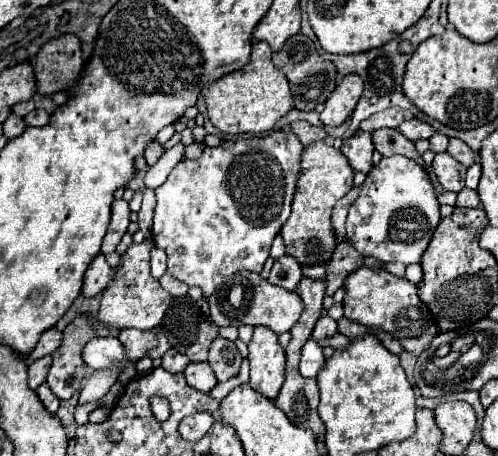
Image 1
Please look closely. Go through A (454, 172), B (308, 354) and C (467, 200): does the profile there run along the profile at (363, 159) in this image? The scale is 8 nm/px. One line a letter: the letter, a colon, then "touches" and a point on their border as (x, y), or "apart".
A: apart
B: apart
C: apart

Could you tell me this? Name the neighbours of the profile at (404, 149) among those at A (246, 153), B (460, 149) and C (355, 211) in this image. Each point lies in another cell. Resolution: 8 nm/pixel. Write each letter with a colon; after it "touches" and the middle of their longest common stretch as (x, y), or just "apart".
A: apart
B: apart
C: touches (405, 156)

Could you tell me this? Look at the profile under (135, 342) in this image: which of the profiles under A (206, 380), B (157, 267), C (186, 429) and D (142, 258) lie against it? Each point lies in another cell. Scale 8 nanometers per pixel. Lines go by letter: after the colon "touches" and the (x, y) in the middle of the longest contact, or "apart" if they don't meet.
A: apart
B: apart
C: apart
D: touches (137, 328)

